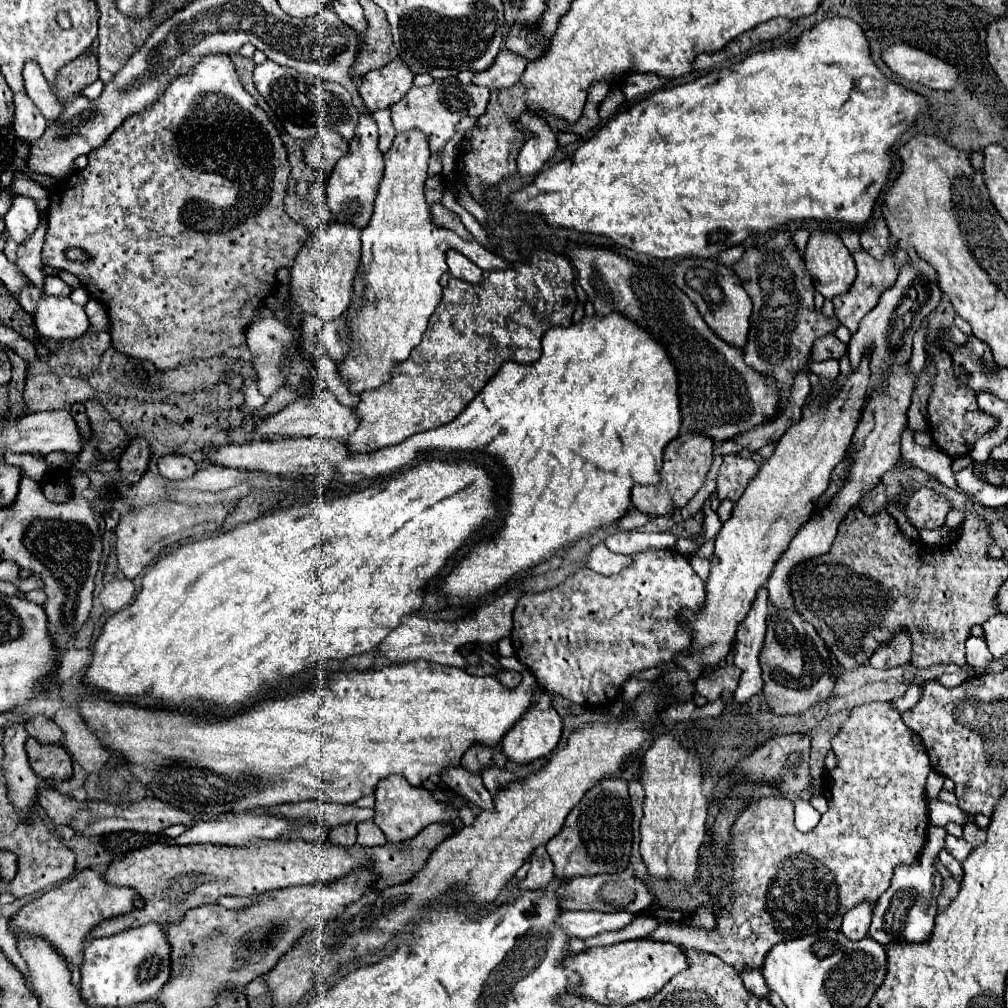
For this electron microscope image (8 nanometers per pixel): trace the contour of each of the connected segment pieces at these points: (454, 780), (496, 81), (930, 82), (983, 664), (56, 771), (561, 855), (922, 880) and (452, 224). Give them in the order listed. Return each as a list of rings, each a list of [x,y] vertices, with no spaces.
[[[458,766],[458,768],[446,768],[446,772],[442,772],[442,780],[460,796],[474,802],[480,810],[494,812],[494,800],[490,792],[486,792],[480,776],[470,776],[470,772]]]
[[[504,48],[496,56],[494,64],[488,70],[484,70],[480,74],[474,74],[472,82],[478,84],[478,86],[486,86],[490,90],[510,88],[520,80],[526,64],[528,64],[528,60],[524,60],[524,56],[514,54],[508,48]]]
[[[910,44],[888,46],[882,52],[882,58],[892,68],[892,72],[902,76],[904,80],[918,82],[936,90],[952,90],[962,74],[956,64],[950,64]]]
[[[970,636],[968,642],[966,642],[966,650],[968,650],[966,660],[968,660],[968,666],[972,666],[972,668],[984,670],[994,660],[992,654],[990,654],[990,650],[988,650],[988,646],[986,646],[986,642],[984,642],[984,638]]]
[[[28,738],[26,752],[30,768],[38,776],[52,780],[66,780],[72,776],[72,760],[60,744],[40,744],[38,740]]]
[[[604,778],[594,784],[566,816],[562,830],[546,844],[554,864],[554,876],[570,880],[574,876],[618,874],[628,868],[632,848],[632,810],[628,784],[618,778]]]
[[[929,826],[927,829],[926,844],[914,864],[900,864],[894,868],[892,884],[890,888],[878,898],[878,906],[874,908],[870,936],[880,942],[882,946],[888,946],[892,942],[912,942],[922,944],[930,940],[934,920],[938,914],[938,894],[942,890],[942,874],[936,870],[938,854],[946,848],[946,830],[943,827]]]
[[[441,204],[431,205],[432,221],[454,231],[458,236],[467,241],[472,241],[472,235],[466,230],[458,215],[445,209]]]

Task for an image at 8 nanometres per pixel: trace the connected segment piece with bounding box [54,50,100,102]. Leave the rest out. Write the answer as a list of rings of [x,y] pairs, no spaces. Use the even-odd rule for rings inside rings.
[[[88,50],[86,54],[74,58],[58,72],[58,84],[54,84],[54,92],[64,102],[68,96],[78,94],[84,86],[98,80],[98,54],[96,50]]]

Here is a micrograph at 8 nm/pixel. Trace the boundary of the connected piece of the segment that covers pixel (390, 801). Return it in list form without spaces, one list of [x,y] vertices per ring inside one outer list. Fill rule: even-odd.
[[[392,776],[390,780],[382,780],[382,784],[378,784],[374,794],[376,794],[374,822],[386,834],[388,842],[404,842],[408,838],[414,838],[420,834],[420,830],[424,830],[428,824],[434,824],[434,822],[440,822],[440,824],[446,822],[454,830],[460,830],[464,826],[456,808],[434,800],[434,796],[426,788],[410,786],[402,776]]]

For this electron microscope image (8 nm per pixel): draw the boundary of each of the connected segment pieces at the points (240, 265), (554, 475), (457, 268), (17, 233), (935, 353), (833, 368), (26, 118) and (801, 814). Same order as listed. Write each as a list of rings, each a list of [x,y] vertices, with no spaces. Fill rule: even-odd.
[[[226,54],[206,56],[202,62],[194,66],[194,70],[176,78],[166,92],[142,112],[132,114],[118,126],[108,140],[88,154],[88,166],[84,170],[76,170],[66,180],[56,182],[50,188],[50,206],[48,206],[48,232],[42,250],[44,266],[52,266],[58,270],[66,270],[82,282],[88,290],[90,298],[100,302],[110,316],[110,334],[112,346],[138,360],[148,360],[160,370],[168,370],[178,366],[184,360],[212,358],[222,354],[232,346],[240,346],[246,336],[244,328],[248,328],[262,306],[262,300],[276,286],[276,270],[282,266],[292,266],[296,254],[308,240],[308,232],[290,220],[284,212],[284,196],[290,178],[290,162],[286,156],[286,148],[280,140],[280,132],[268,118],[268,114],[256,104],[256,100],[242,88],[238,74]],[[68,248],[80,248],[88,254],[86,262],[64,260],[64,252]]]
[[[610,314],[604,318],[592,316],[592,318],[584,318],[580,324],[572,324],[568,328],[552,328],[550,332],[546,332],[544,336],[544,350],[542,356],[536,364],[530,366],[522,366],[522,364],[502,364],[502,368],[498,370],[498,374],[486,384],[486,388],[482,388],[482,392],[478,392],[478,396],[466,406],[466,410],[456,416],[452,422],[448,422],[446,426],[428,430],[428,432],[420,432],[414,434],[410,438],[406,438],[400,444],[394,446],[384,446],[376,452],[370,454],[348,454],[344,442],[338,440],[328,440],[328,438],[290,438],[290,440],[274,440],[274,442],[244,442],[244,444],[222,444],[222,446],[210,446],[210,448],[202,448],[202,456],[204,462],[210,466],[222,466],[222,468],[240,468],[240,470],[262,470],[268,474],[294,474],[294,476],[320,476],[326,480],[340,480],[340,482],[348,482],[348,484],[358,484],[362,480],[372,480],[378,476],[388,476],[394,472],[400,472],[402,468],[406,468],[420,452],[484,452],[488,456],[494,456],[502,468],[506,470],[508,478],[510,478],[510,500],[508,500],[508,512],[504,516],[504,524],[502,528],[496,532],[494,538],[482,538],[480,542],[476,542],[470,550],[470,554],[466,558],[462,558],[450,574],[444,576],[444,580],[438,584],[438,590],[442,594],[444,600],[448,600],[446,604],[450,608],[458,608],[460,612],[456,612],[454,620],[466,620],[466,616],[470,616],[482,598],[496,594],[498,590],[506,588],[506,584],[518,574],[524,572],[544,560],[548,560],[550,556],[558,556],[556,552],[572,546],[576,542],[580,542],[582,538],[588,538],[592,534],[596,534],[598,530],[606,530],[618,524],[618,520],[622,520],[632,502],[630,502],[630,490],[634,484],[644,484],[644,486],[656,486],[660,482],[660,470],[662,470],[662,456],[664,456],[664,448],[678,436],[680,428],[680,412],[678,412],[678,376],[674,372],[674,366],[670,364],[670,358],[666,356],[664,348],[652,338],[648,336],[648,332],[644,332],[642,328],[638,328],[632,320],[626,320],[620,314]],[[452,600],[462,600],[458,606],[454,606]]]
[[[450,250],[446,254],[446,262],[448,262],[448,268],[450,268],[450,274],[454,278],[460,278],[460,280],[466,280],[466,282],[472,282],[472,284],[478,284],[480,276],[482,276],[482,270],[470,262],[464,254],[460,254],[458,250]]]
[[[16,196],[10,204],[10,210],[4,216],[8,234],[20,244],[24,242],[38,226],[38,208],[36,202],[28,196]]]
[[[934,346],[934,350],[928,348],[928,352],[930,352],[928,358],[930,358],[932,366],[936,368],[936,374],[932,378],[932,392],[928,398],[930,436],[934,438],[934,444],[940,450],[944,450],[948,456],[952,456],[952,458],[966,456],[974,448],[974,442],[996,426],[996,418],[980,412],[978,404],[976,404],[976,392],[966,386],[960,386],[956,382],[954,372],[952,372],[952,358],[946,350],[938,350]]]
[[[826,360],[826,362],[814,362],[812,366],[810,366],[810,370],[816,374],[816,376],[824,376],[826,380],[832,380],[832,378],[836,378],[838,376],[838,362],[836,360]]]
[[[14,94],[14,132],[20,140],[26,140],[28,144],[34,144],[36,140],[42,138],[48,122],[46,118],[34,108],[34,102],[28,96],[18,96]]]
[[[796,800],[796,828],[800,832],[810,832],[820,822],[820,812],[806,800]]]

